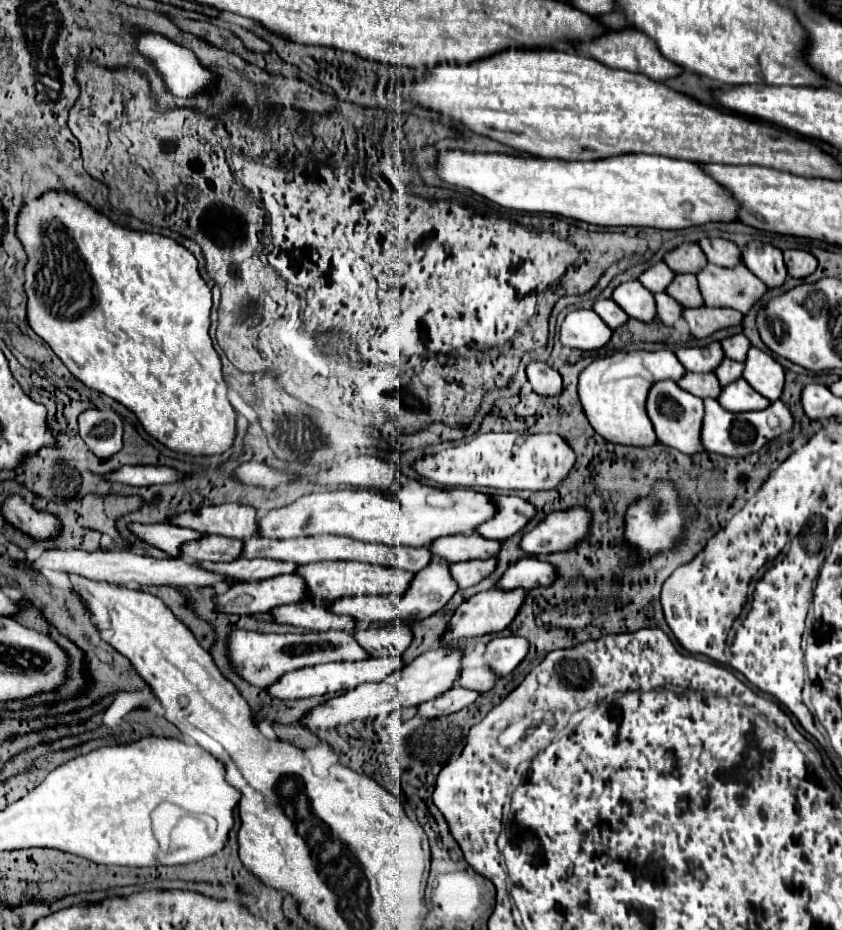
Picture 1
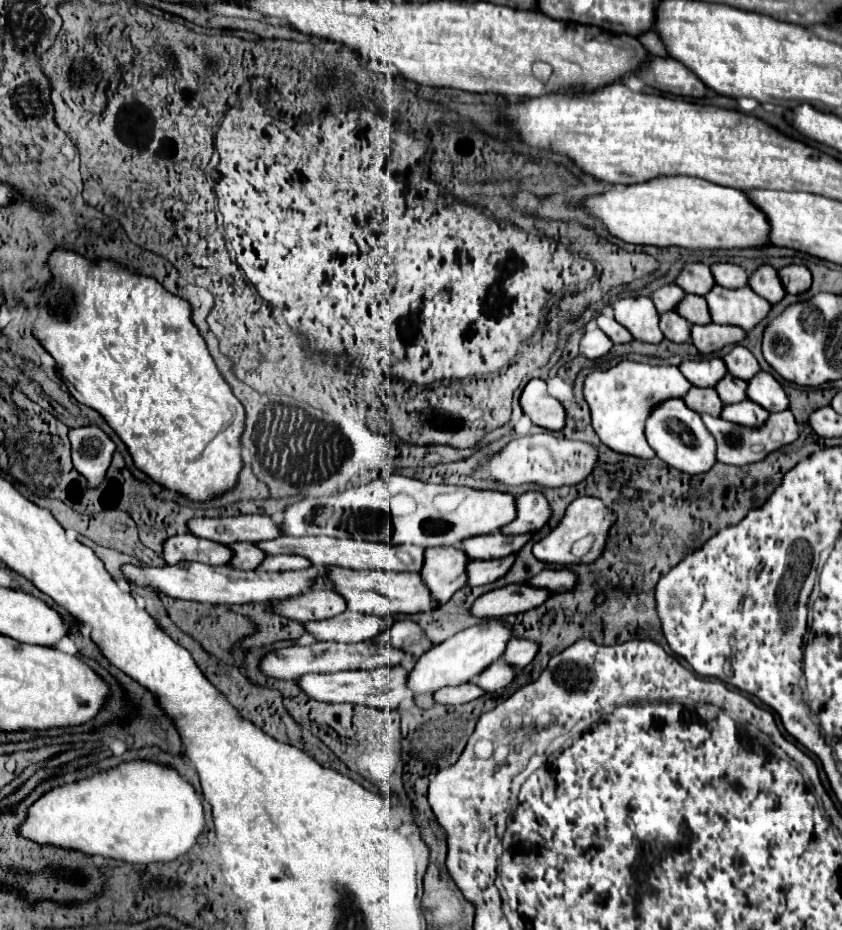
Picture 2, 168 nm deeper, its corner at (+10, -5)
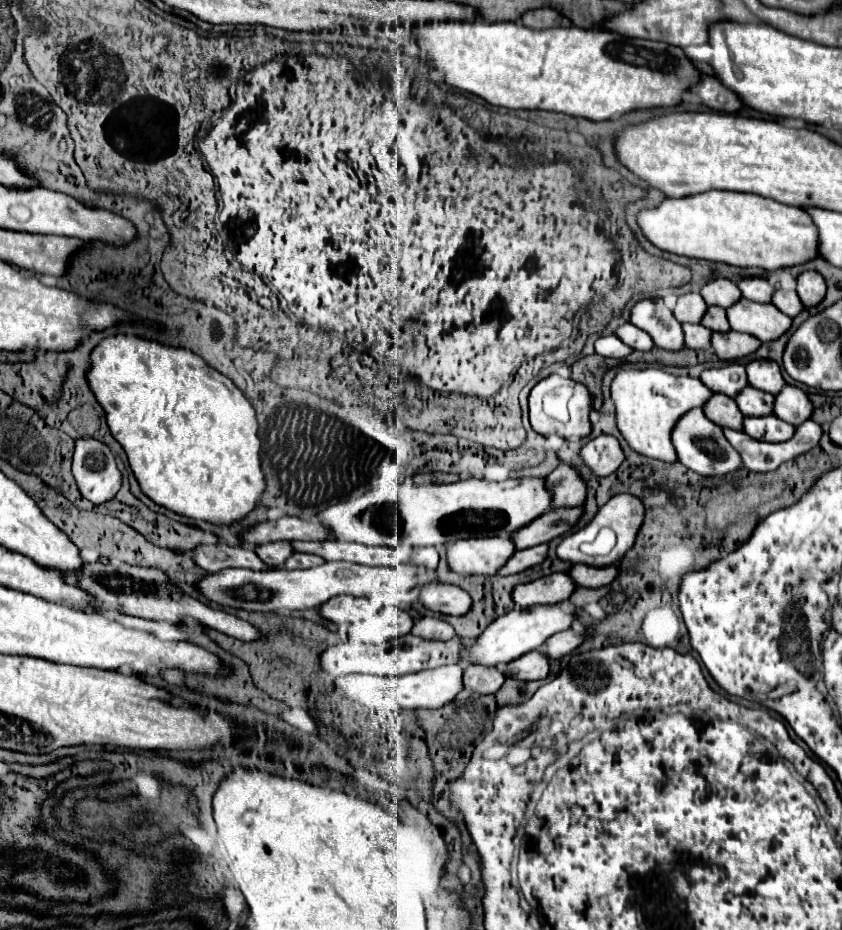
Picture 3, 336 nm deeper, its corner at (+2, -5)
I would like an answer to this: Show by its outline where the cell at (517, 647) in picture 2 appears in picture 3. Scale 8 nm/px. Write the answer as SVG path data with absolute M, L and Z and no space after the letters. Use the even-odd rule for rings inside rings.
M570 628L566 632L560 632L552 638L548 638L548 642L544 644L544 652L550 658L562 658L566 654L570 654L572 650L576 650L586 638L586 632L582 628Z

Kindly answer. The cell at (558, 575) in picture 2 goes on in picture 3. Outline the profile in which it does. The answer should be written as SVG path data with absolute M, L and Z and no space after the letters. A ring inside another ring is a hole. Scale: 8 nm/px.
M576 564L568 574L574 578L574 582L576 582L578 586L600 588L600 586L608 586L614 578L618 578L620 568L618 568L616 564L604 566L604 568L586 566L586 564Z

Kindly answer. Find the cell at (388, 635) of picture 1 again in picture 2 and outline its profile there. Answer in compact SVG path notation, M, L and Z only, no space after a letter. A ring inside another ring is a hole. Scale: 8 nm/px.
M410 620L394 622L390 628L386 628L382 634L372 638L370 642L378 644L378 646L388 646L390 644L394 648L400 648L400 650L408 652L414 658L420 658L422 652L430 648L430 642L424 636L424 632L420 630L420 626L410 622Z

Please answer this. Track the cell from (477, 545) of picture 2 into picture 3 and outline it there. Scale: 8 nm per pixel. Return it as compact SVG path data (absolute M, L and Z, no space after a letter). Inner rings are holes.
M584 506L578 508L552 508L550 512L542 514L534 522L530 522L526 528L522 528L518 534L514 534L516 548L530 548L542 542L550 542L556 536L566 534L584 514Z

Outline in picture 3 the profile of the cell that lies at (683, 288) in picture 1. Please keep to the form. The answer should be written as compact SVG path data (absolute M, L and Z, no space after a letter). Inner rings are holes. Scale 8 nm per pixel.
M710 306L706 316L704 316L704 320L702 320L702 326L710 328L714 332L728 332L730 324L728 324L728 318L726 318L726 310Z

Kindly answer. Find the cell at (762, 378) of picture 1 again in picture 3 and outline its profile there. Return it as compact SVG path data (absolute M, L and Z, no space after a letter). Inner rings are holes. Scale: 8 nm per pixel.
M786 386L776 396L776 402L774 402L774 414L792 426L800 426L806 420L810 420L812 410L814 406L808 394L796 386Z

